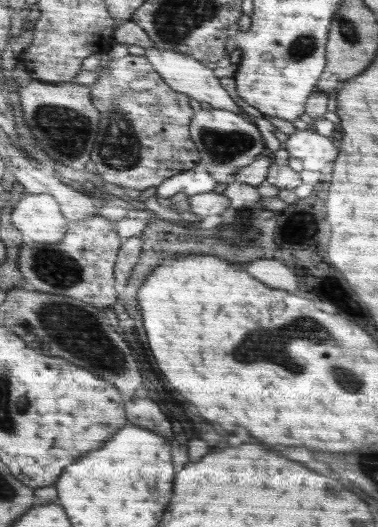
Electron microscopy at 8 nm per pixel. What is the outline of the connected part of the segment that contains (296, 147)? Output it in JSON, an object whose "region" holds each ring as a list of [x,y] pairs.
{"region":[[[313,128],[305,131],[295,129],[295,132],[288,137],[288,140],[284,144],[285,149],[290,154],[290,157],[299,159],[303,164],[303,169],[306,170],[321,171],[326,163],[335,162],[335,157],[339,153],[338,148],[332,143],[332,137],[318,135]]]}

